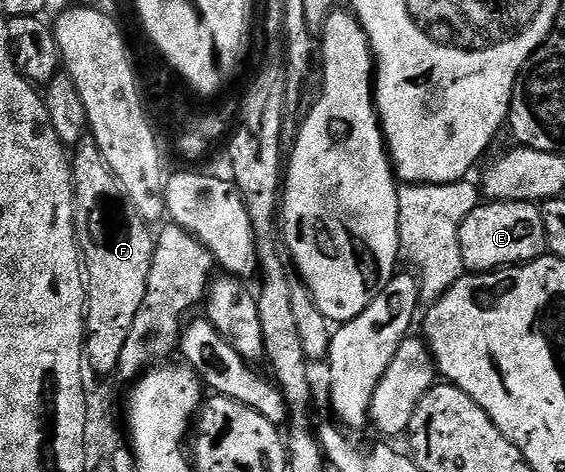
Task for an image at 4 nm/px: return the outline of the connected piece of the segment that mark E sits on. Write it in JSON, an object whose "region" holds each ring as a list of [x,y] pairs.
{"region":[[[529,201],[479,203],[464,219],[459,230],[459,243],[465,268],[475,273],[525,265],[547,252],[542,210]]]}

